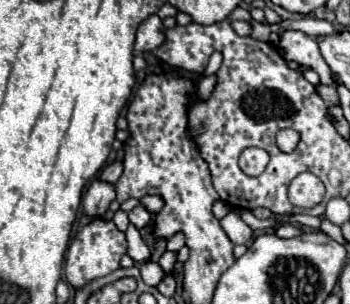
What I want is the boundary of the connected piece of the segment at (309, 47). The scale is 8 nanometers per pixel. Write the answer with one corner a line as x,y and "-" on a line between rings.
288,30
282,34
282,46
278,46
278,50
286,60
294,60
294,62
314,70
320,76
322,84
328,84
328,86
334,84
332,70
328,70
328,64
324,62
322,54
318,50
318,44
312,36

